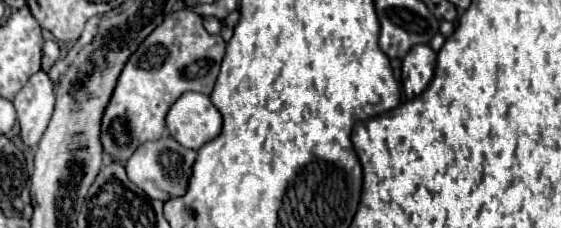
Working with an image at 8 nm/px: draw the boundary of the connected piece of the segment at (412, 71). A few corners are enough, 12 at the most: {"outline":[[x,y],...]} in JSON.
{"outline":[[419,44],[405,56],[401,80],[407,98],[433,78],[437,54]]}

